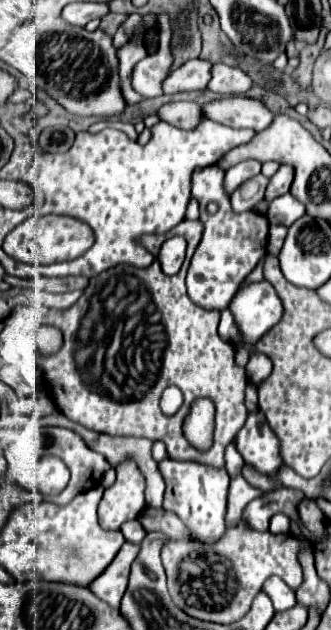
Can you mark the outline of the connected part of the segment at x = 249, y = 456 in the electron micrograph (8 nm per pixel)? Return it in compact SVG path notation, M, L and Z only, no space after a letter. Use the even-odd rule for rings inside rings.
M260 410L248 414L246 424L236 434L236 448L246 464L252 464L264 474L274 474L282 466L278 438Z

